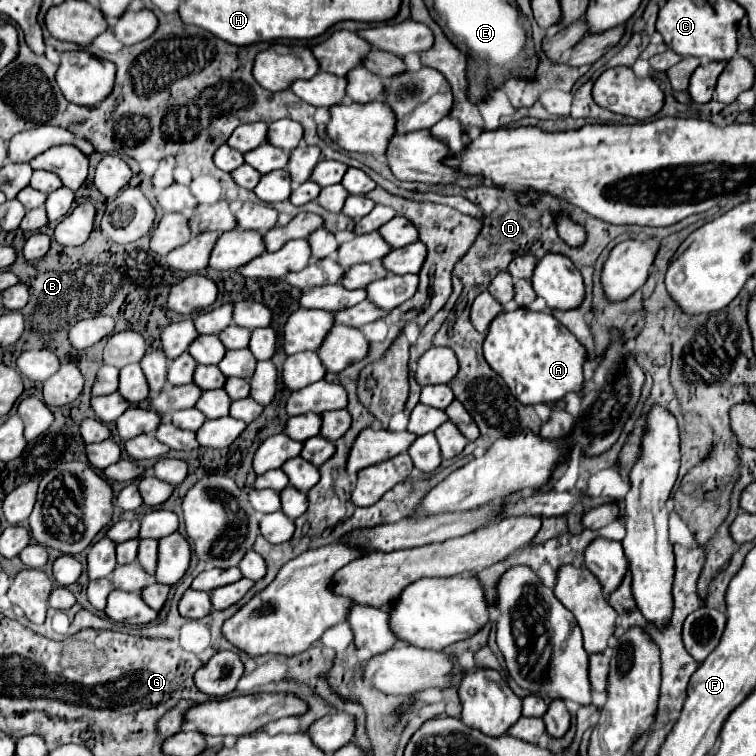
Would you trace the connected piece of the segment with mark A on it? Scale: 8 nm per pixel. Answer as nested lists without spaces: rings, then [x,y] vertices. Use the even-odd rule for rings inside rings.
[[[518,308],[514,312],[502,312],[488,330],[488,336],[484,340],[484,358],[488,366],[502,376],[502,380],[508,384],[512,394],[530,406],[536,404],[558,404],[564,400],[568,392],[582,392],[584,388],[584,374],[582,366],[588,360],[586,348],[576,340],[572,332],[566,330],[552,314],[546,312],[532,312],[528,308]]]

